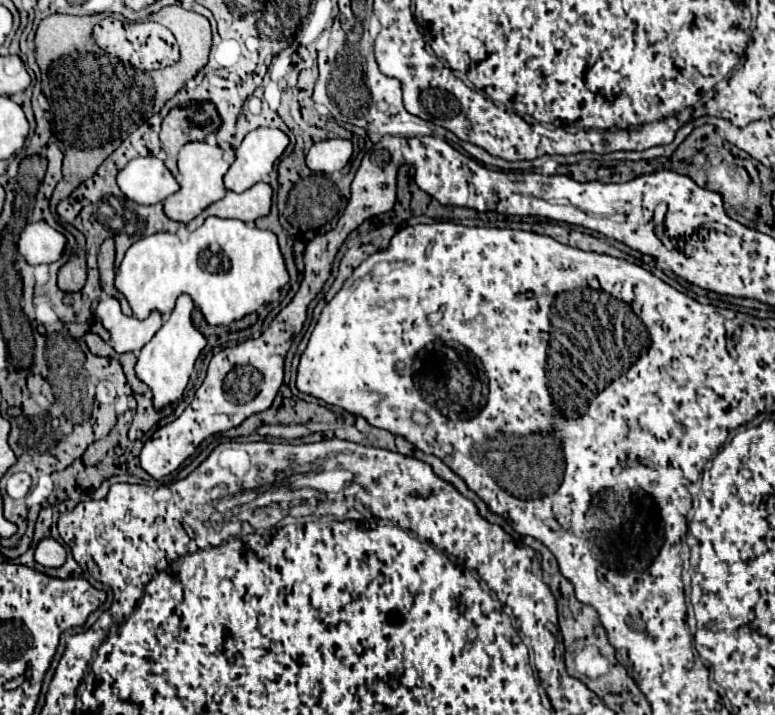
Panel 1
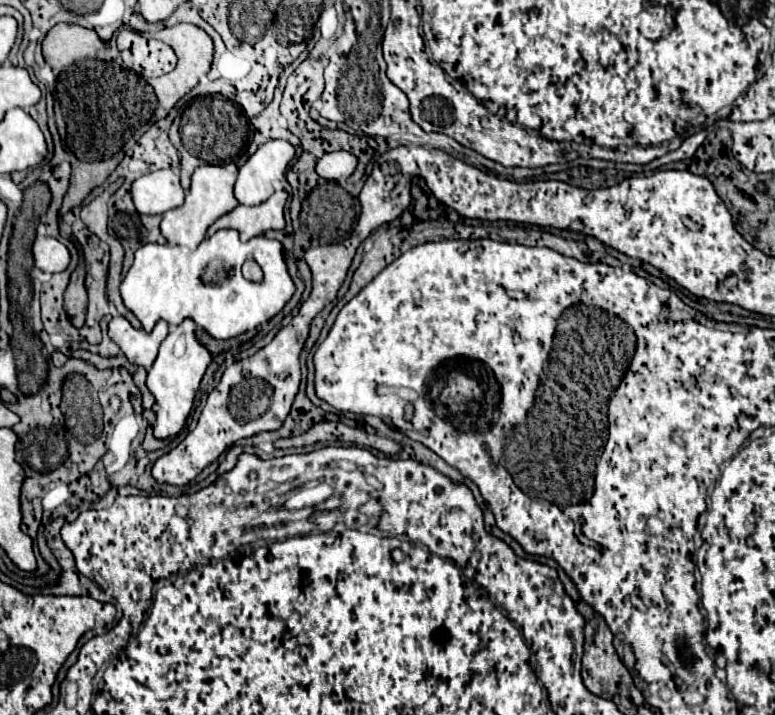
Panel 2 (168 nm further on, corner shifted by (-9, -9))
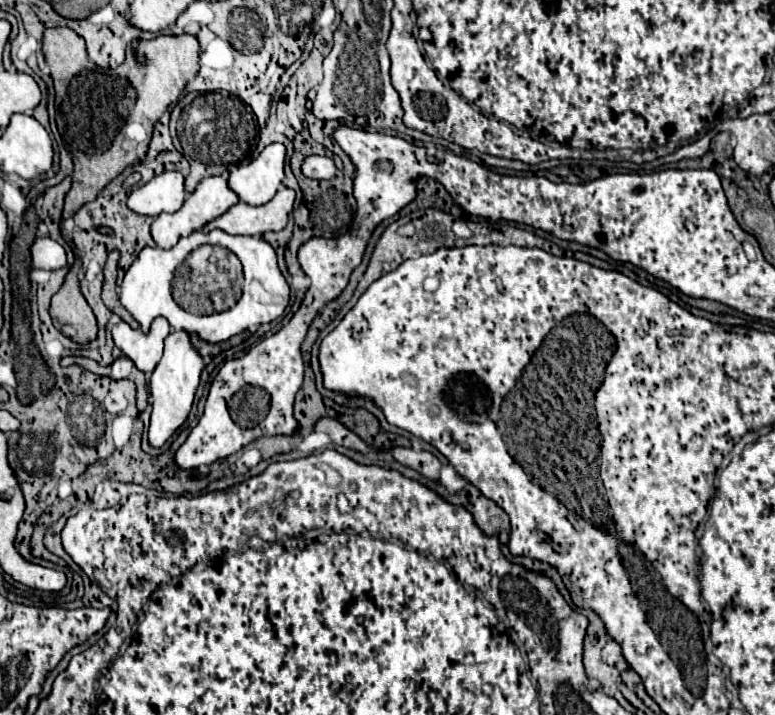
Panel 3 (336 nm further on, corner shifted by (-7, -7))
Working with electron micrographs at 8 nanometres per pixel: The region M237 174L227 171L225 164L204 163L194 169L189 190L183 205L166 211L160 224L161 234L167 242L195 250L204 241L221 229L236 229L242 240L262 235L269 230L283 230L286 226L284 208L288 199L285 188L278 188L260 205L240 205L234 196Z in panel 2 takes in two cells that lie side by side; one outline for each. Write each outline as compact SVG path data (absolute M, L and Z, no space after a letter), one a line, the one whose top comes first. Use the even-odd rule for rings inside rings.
M204 163L194 169L183 205L166 211L162 216L161 234L167 242L195 250L204 241L208 227L240 204L234 196L237 176L227 171L225 164Z
M278 188L273 195L260 205L237 205L235 209L225 213L213 222L205 231L205 238L212 237L221 229L236 229L242 240L262 235L269 230L283 230L286 226L284 215L285 204L288 201L285 188Z

